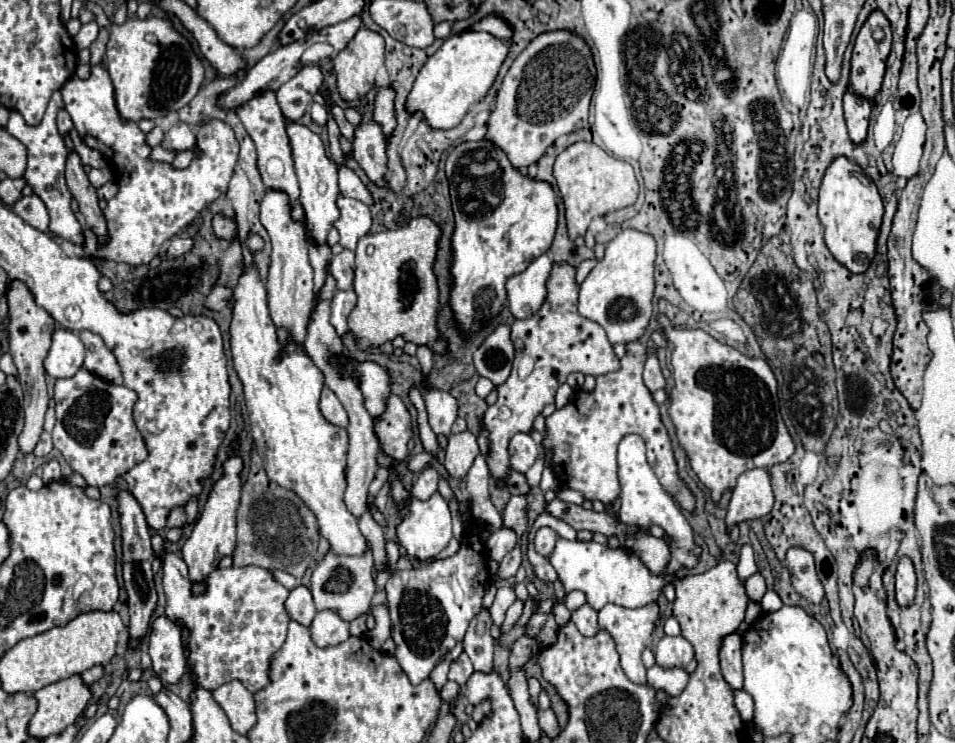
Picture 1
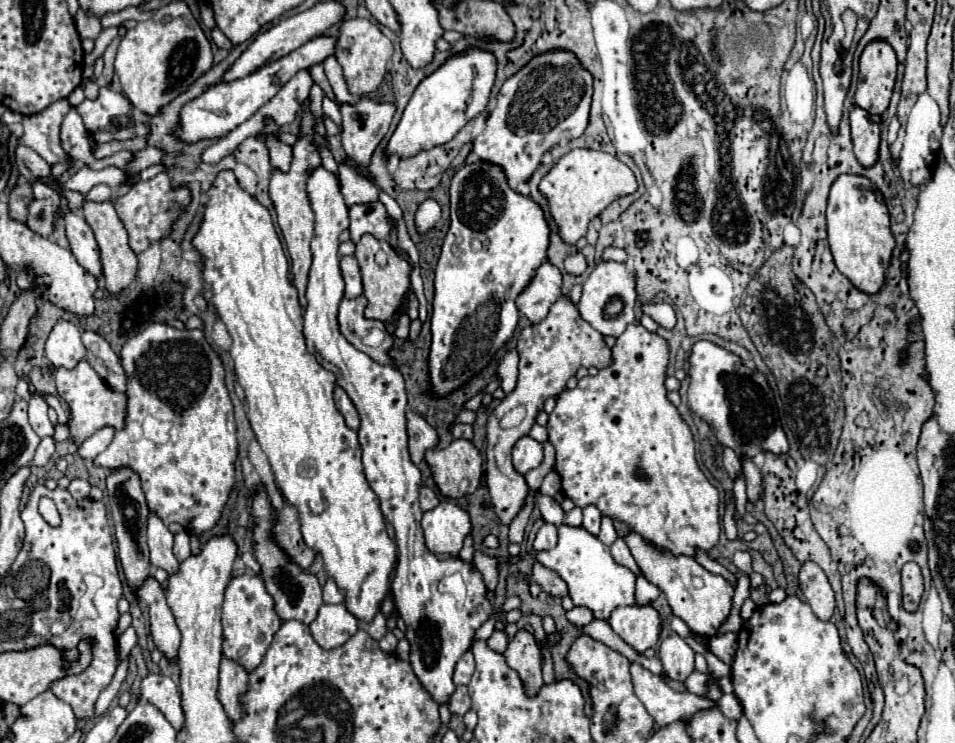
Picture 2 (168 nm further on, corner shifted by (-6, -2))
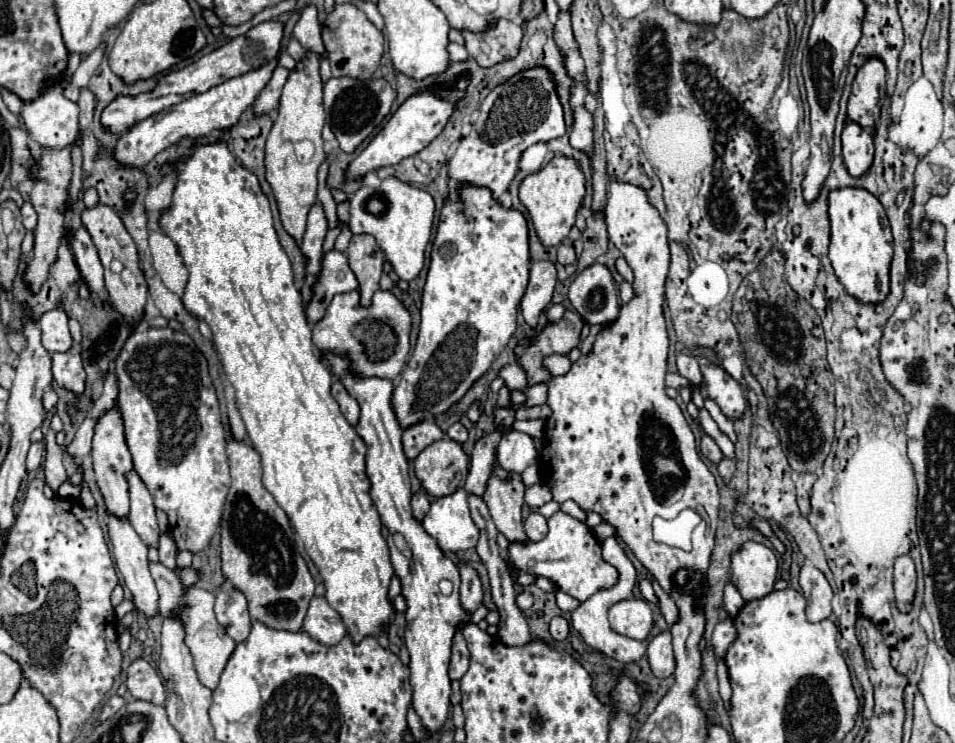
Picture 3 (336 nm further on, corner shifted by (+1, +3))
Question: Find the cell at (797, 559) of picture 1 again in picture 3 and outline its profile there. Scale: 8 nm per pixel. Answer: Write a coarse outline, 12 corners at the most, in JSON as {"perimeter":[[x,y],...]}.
{"perimeter":[[807,561],[799,585],[811,623],[831,615],[833,591],[825,575]]}

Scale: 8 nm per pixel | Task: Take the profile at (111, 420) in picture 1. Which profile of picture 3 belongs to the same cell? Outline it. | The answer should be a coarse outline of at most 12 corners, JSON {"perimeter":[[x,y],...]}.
{"perimeter":[[77,343],[53,353],[59,387],[85,393],[85,369]]}

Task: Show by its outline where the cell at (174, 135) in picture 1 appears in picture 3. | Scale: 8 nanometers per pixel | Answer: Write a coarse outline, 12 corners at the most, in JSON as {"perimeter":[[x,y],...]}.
{"perimeter":[[273,71],[251,111],[257,117],[273,115],[289,71]]}

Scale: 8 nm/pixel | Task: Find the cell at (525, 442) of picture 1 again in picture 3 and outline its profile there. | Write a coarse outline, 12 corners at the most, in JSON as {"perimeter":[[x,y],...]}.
{"perimeter":[[511,429],[497,445],[505,471],[523,473],[539,453],[529,435]]}

